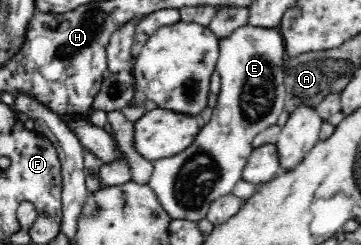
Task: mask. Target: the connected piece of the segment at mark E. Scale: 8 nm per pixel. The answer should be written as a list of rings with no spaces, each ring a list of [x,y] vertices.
[[[241,26],[241,28],[237,28],[229,37],[222,38],[218,42],[220,48],[220,55],[218,56],[218,61],[216,62],[216,69],[220,75],[221,88],[218,93],[217,105],[214,107],[211,116],[211,120],[205,123],[204,126],[200,128],[198,135],[195,137],[195,140],[183,151],[177,154],[173,154],[167,158],[160,158],[152,161],[153,172],[150,176],[148,185],[153,189],[153,193],[155,193],[155,197],[157,197],[157,201],[161,203],[161,208],[165,210],[169,216],[171,216],[171,220],[186,220],[191,222],[199,223],[200,220],[206,218],[207,213],[209,212],[209,206],[218,198],[222,196],[227,196],[231,194],[233,188],[235,188],[235,184],[239,182],[242,178],[242,169],[247,164],[247,160],[249,155],[251,154],[254,146],[252,145],[253,139],[257,134],[263,132],[267,127],[272,127],[277,124],[277,118],[281,116],[281,112],[284,110],[285,98],[286,98],[286,89],[285,84],[283,82],[283,78],[285,78],[285,61],[284,59],[287,57],[285,52],[285,45],[283,44],[283,38],[281,38],[280,32],[276,29],[265,29],[265,28],[256,28],[255,26]]]

